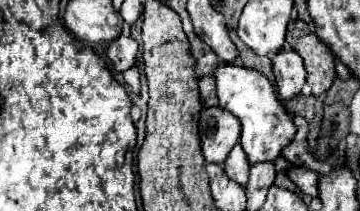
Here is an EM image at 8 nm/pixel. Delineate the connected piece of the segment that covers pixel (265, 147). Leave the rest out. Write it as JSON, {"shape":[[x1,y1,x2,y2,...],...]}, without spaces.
{"shape":[[238,62,230,64,218,64,212,72,216,80,216,94,218,94,218,106,226,112,234,114,242,124,242,136,240,144,250,160,250,164,256,162,274,162,280,156,280,150,294,138,296,126,292,122,292,116,286,114,284,104,278,100,270,80,254,70,246,68]]}

